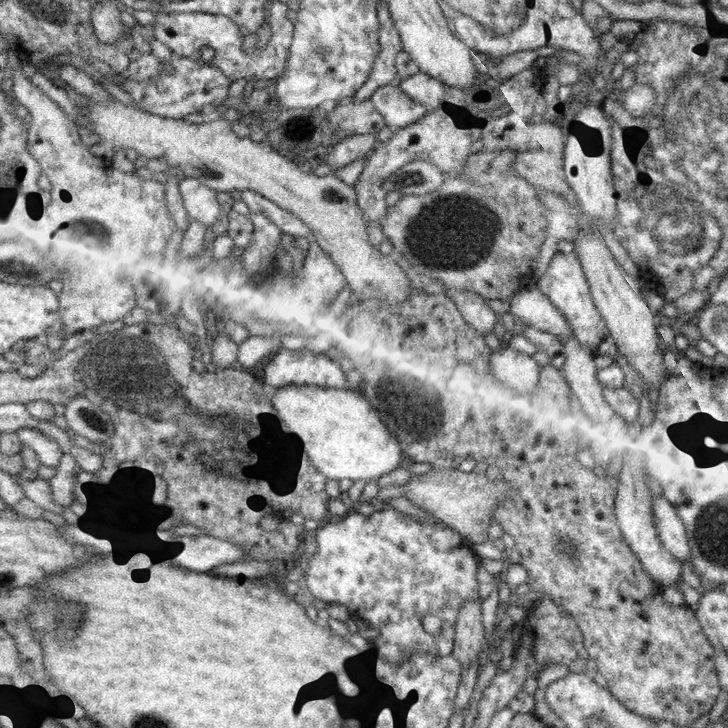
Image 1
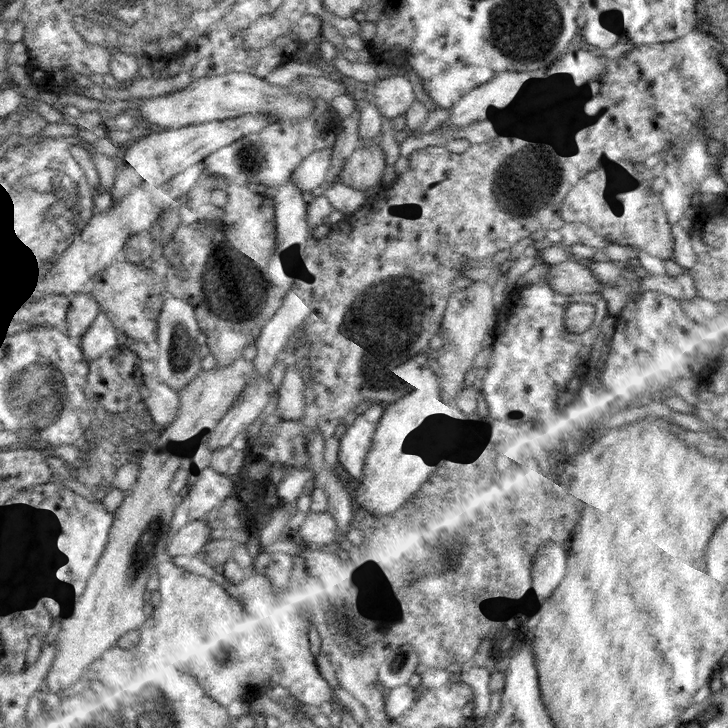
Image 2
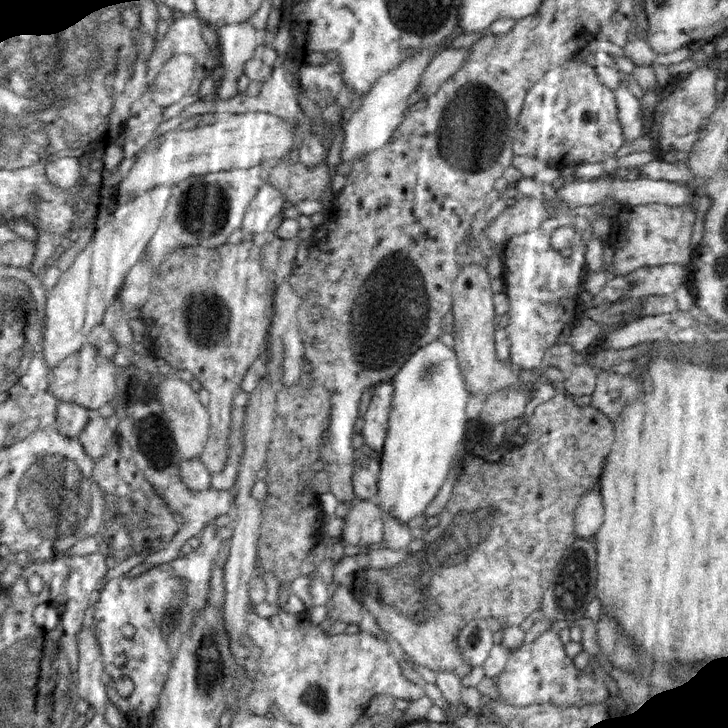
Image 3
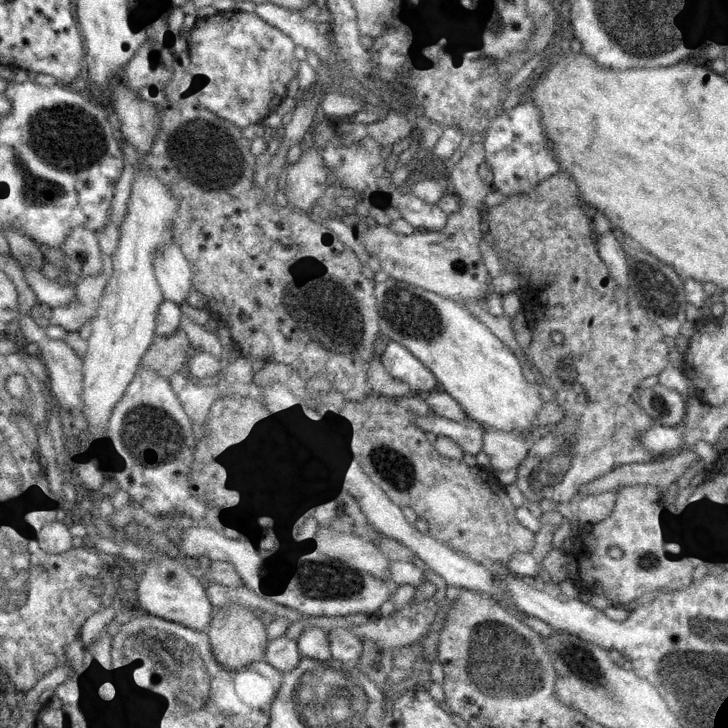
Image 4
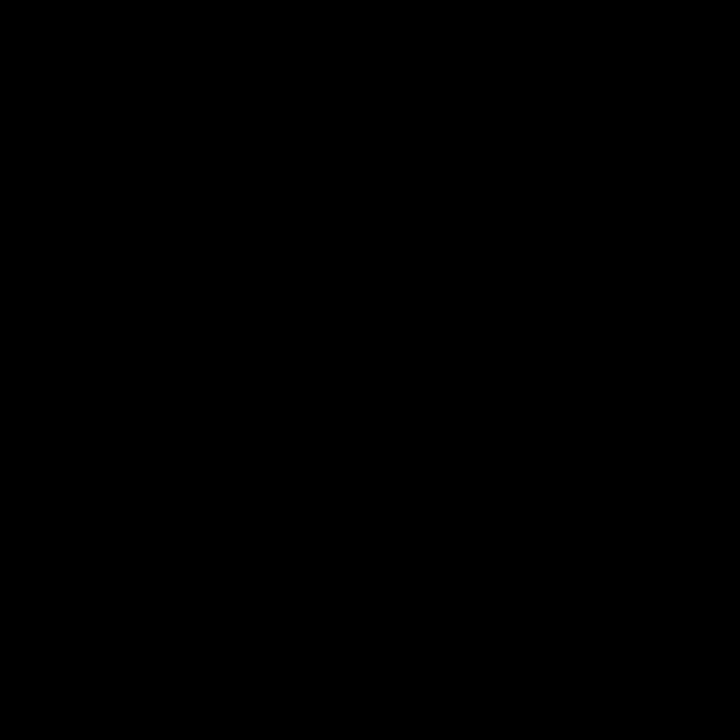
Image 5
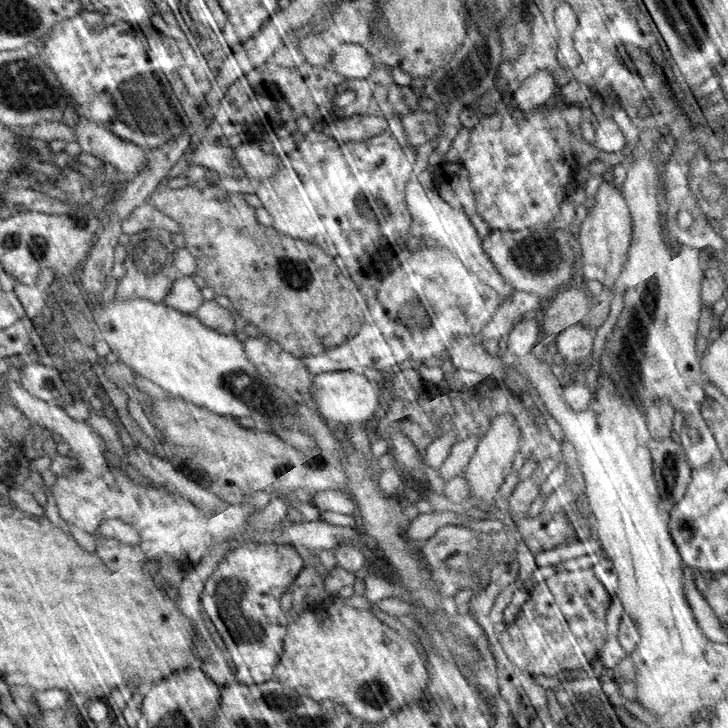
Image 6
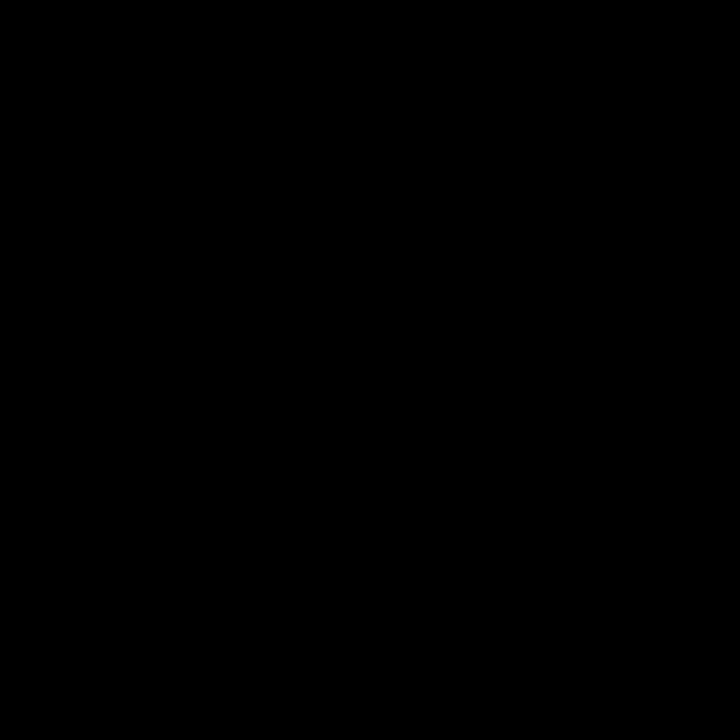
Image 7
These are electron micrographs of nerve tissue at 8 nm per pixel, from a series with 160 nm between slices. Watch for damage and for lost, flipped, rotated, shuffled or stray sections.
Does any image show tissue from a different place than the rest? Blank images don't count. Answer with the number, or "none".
none

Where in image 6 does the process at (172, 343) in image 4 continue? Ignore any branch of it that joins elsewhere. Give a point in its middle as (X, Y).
(565, 317)

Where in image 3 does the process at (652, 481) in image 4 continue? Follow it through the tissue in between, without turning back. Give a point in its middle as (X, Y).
(344, 606)

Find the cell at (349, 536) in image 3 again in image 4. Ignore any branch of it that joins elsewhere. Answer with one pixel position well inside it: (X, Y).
(507, 450)

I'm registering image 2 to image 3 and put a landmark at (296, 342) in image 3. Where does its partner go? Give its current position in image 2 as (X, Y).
(314, 332)

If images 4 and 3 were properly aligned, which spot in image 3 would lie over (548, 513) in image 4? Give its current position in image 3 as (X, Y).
(319, 596)

